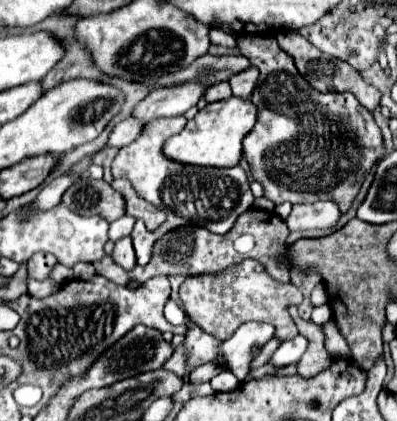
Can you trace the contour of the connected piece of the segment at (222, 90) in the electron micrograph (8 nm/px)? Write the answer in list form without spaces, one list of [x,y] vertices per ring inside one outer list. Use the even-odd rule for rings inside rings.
[[[221,81],[221,83],[211,85],[211,87],[207,89],[207,93],[205,93],[205,101],[207,101],[207,103],[223,101],[223,99],[227,99],[227,97],[231,97],[231,87],[229,87],[227,81]]]

